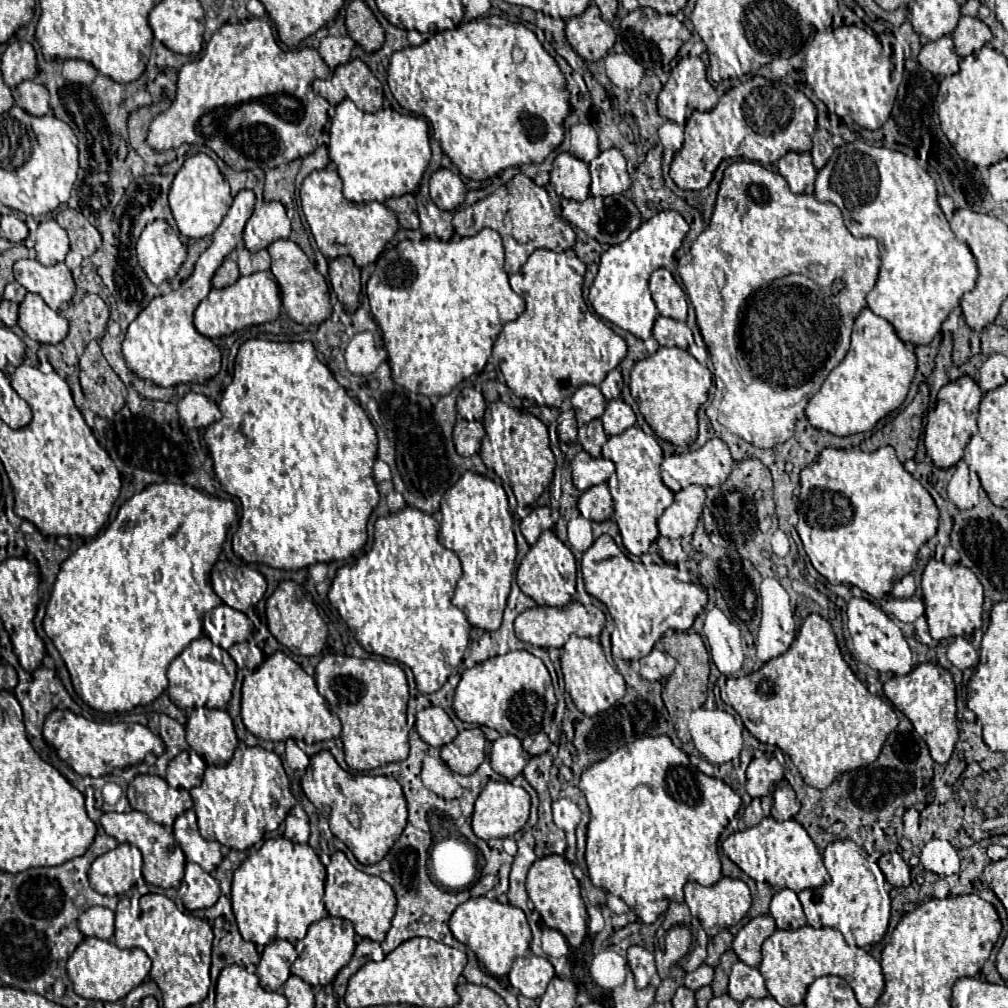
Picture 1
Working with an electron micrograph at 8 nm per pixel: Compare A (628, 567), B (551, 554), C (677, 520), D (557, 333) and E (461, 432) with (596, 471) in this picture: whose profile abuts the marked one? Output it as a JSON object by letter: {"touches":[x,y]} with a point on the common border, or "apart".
{"A":"apart","B":"apart","C":"apart","D":"apart","E":"apart"}

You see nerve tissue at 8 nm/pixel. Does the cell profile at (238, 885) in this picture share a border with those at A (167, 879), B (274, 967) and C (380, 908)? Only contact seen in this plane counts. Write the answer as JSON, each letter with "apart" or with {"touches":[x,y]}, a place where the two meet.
{"A":"apart","B":{"touches":[281,939]},"C":{"touches":[324,889]}}

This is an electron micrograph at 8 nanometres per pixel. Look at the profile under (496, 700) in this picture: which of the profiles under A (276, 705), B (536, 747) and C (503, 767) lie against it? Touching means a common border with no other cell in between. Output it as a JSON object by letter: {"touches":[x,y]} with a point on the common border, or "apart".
{"A":"apart","B":{"touches":[534,733]},"C":{"touches":[512,735]}}

